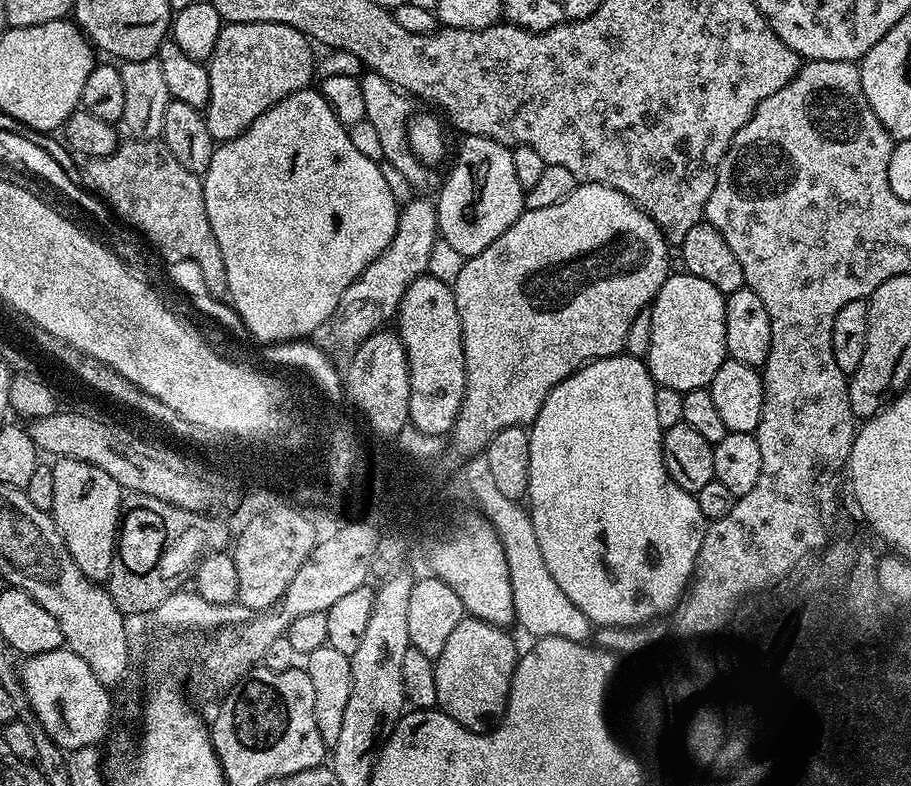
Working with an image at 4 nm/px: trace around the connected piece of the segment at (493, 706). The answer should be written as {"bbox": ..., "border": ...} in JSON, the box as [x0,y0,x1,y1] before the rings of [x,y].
{"bbox":[434,615,518,733],"border":[[[465,615],[464,620],[458,622],[458,626],[454,626],[442,654],[434,658],[434,686],[438,686],[436,702],[439,711],[454,718],[454,722],[458,722],[467,732],[487,733],[500,723],[504,709],[508,707],[508,691],[512,685],[512,675],[518,659],[516,644],[507,636],[508,634],[505,629],[497,628],[494,624],[487,624],[474,616]]]}

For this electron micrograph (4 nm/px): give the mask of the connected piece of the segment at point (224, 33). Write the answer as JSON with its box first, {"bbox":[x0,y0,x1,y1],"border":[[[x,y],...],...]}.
{"bbox":[204,22,314,142],"border":[[[254,22],[225,23],[218,34],[214,54],[207,61],[210,98],[204,121],[213,141],[223,142],[240,136],[270,106],[299,88],[313,83],[314,56],[307,36],[285,24]]]}

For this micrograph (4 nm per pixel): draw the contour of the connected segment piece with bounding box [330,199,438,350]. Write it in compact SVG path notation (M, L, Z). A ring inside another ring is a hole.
M412 200L399 209L400 217L390 246L366 270L362 270L353 284L346 286L330 321L332 340L340 348L354 350L371 332L377 331L384 320L384 312L393 315L400 307L400 299L420 275L427 273L430 250L438 239L436 205L429 200Z

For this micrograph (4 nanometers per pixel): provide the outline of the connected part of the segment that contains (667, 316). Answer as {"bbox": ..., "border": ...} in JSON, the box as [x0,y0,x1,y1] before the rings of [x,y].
{"bbox":[646,270,728,392],"border":[[[683,270],[669,275],[665,284],[658,290],[655,300],[650,305],[652,313],[652,333],[646,363],[648,374],[661,388],[689,392],[695,388],[708,388],[714,374],[718,374],[718,366],[728,356],[726,346],[726,310],[724,309],[725,293],[720,292],[710,282],[702,282],[702,278],[692,276]]]}

